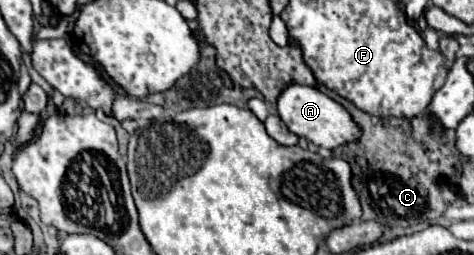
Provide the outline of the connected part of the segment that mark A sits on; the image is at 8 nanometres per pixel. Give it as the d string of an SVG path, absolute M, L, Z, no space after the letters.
M296 83L288 85L276 99L276 111L278 111L278 117L286 123L286 127L294 135L306 137L308 141L324 149L334 149L340 143L348 143L348 139L356 139L356 135L360 135L360 127L352 123L352 117L348 115L348 111L344 111L340 103L336 103L334 99L330 99L328 95L324 95L314 87L304 87Z

